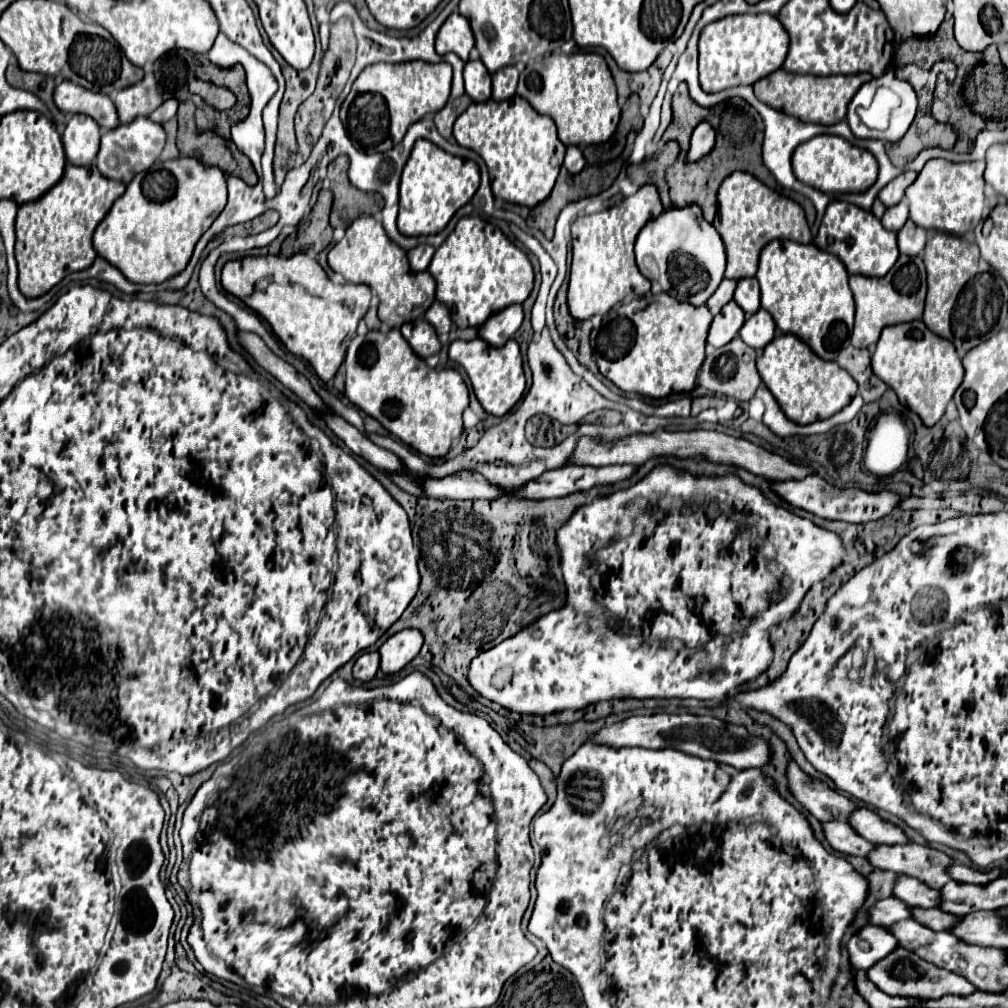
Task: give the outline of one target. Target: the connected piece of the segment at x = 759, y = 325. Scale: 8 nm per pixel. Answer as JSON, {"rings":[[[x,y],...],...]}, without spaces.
{"rings":[[[759,309],[755,315],[743,323],[743,331],[739,331],[739,337],[753,349],[763,349],[771,339],[775,337],[775,321],[765,309]]]}

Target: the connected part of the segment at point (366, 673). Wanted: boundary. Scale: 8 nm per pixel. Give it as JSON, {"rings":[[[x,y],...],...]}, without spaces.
{"rings":[[[363,653],[353,665],[353,677],[359,681],[371,681],[379,671],[379,653]]]}

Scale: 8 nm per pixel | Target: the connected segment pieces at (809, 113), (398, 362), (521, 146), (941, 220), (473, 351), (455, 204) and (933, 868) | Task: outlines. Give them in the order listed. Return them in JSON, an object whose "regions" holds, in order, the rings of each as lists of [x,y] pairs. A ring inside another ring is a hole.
{"regions":[[[[785,69],[773,71],[771,75],[759,79],[759,83],[753,85],[755,95],[759,101],[771,105],[777,111],[783,111],[787,115],[793,115],[807,123],[821,123],[821,125],[833,125],[845,119],[847,105],[851,103],[853,95],[859,91],[861,85],[871,81],[873,75],[867,72],[857,75],[829,75],[829,77],[817,77],[817,75],[801,75],[801,73],[787,73]]],[[[391,329],[387,333],[381,331],[369,331],[363,337],[355,337],[347,349],[345,355],[347,365],[347,379],[345,379],[345,395],[347,399],[375,417],[387,431],[397,435],[401,441],[405,441],[409,447],[413,447],[419,453],[425,453],[429,457],[443,457],[451,441],[463,433],[463,411],[469,405],[469,391],[463,383],[457,369],[431,369],[415,351],[411,351],[411,345],[407,339],[403,339],[399,329]]],[[[513,95],[511,99],[505,99],[505,101],[489,99],[485,103],[471,103],[469,109],[457,117],[453,135],[461,147],[469,147],[485,159],[489,167],[491,189],[497,199],[517,203],[517,205],[527,205],[527,207],[535,207],[537,203],[549,197],[566,153],[566,146],[557,137],[555,121],[549,115],[539,115],[521,95]]],[[[931,159],[917,175],[915,183],[907,187],[905,197],[909,199],[909,217],[925,229],[939,229],[945,233],[965,235],[975,229],[983,217],[985,161],[951,163],[943,159]]],[[[481,339],[453,341],[449,347],[449,357],[467,371],[473,391],[475,391],[481,407],[487,413],[503,417],[523,397],[527,381],[525,381],[525,373],[523,373],[521,351],[519,351],[519,345],[515,339],[507,341],[503,347],[491,347],[489,343],[485,343]]],[[[419,139],[403,169],[399,185],[399,219],[397,227],[403,235],[435,235],[445,229],[457,209],[467,205],[479,189],[479,165],[457,155],[447,155],[431,141]]],[[[877,845],[867,859],[871,861],[871,865],[883,871],[921,879],[937,891],[939,887],[945,887],[949,881],[953,881],[949,877],[949,867],[953,865],[953,859],[929,845]]]]}

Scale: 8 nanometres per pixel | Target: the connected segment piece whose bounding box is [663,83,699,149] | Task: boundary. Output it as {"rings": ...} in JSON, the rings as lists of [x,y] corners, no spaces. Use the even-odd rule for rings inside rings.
{"rings":[[[681,83],[673,95],[673,121],[667,127],[663,141],[667,143],[669,139],[675,139],[683,145],[683,149],[687,149],[687,143],[697,123],[699,123],[699,105],[689,97],[687,85]]]}

